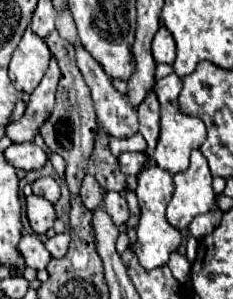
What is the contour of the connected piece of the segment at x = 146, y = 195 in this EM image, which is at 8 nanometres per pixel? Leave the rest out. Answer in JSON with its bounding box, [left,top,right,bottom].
[134,164,182,270]

